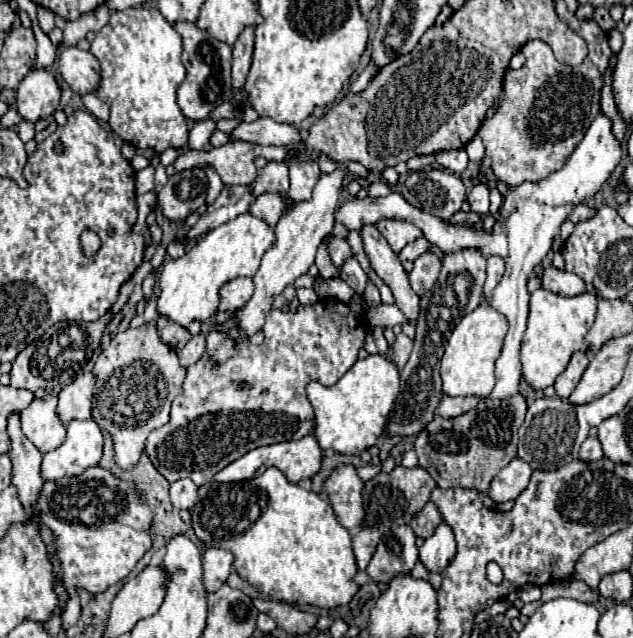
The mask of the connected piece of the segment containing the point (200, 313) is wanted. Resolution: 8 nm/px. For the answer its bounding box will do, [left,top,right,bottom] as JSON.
[157,212,275,326]

